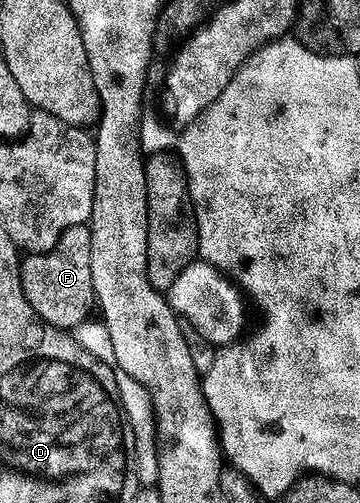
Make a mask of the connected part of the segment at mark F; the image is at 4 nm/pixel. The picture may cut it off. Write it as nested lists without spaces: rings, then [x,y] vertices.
[[[86,224],[73,225],[64,230],[54,248],[47,252],[32,252],[22,256],[20,282],[24,286],[24,298],[43,323],[54,328],[72,330],[87,319],[86,312],[96,304],[92,286],[92,242]]]

